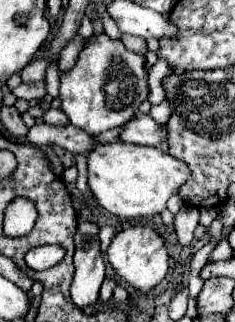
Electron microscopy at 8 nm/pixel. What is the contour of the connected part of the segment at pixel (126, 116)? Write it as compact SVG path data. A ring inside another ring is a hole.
M93 34L85 40L75 66L69 72L61 72L61 110L69 122L81 130L111 130L131 120L149 96L145 56L135 54L123 46L121 40L103 34Z

